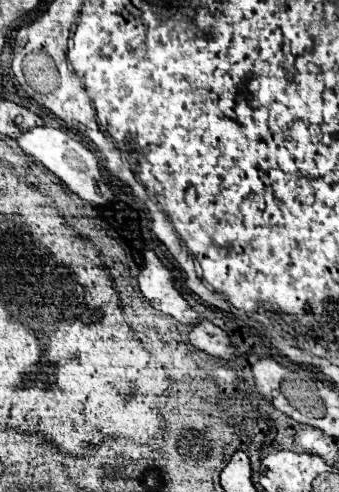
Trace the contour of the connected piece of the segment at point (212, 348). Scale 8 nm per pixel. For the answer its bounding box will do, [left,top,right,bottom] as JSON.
[188,320,236,360]

